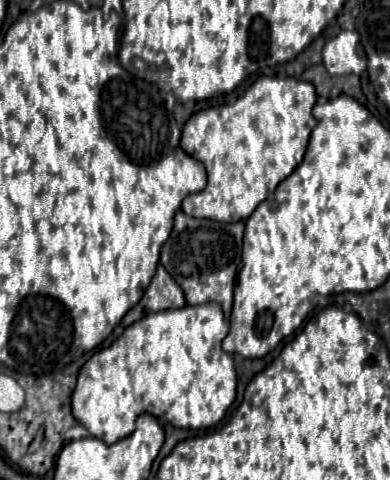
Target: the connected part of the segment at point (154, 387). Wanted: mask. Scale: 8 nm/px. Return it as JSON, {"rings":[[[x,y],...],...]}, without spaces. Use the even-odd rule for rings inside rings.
{"rings":[[[217,302],[183,306],[175,310],[149,312],[143,318],[133,322],[125,332],[109,346],[95,352],[79,370],[77,386],[71,394],[71,408],[75,420],[79,420],[91,436],[113,444],[129,436],[135,428],[139,414],[151,412],[159,422],[171,424],[177,428],[211,428],[223,420],[227,408],[235,400],[235,364],[231,354],[225,354],[221,340],[227,336],[229,324],[223,318],[223,310]]]}

